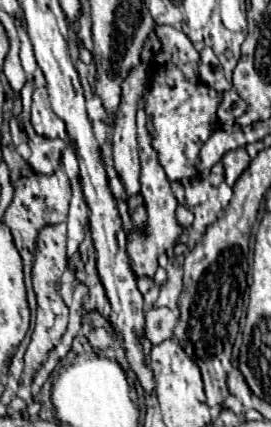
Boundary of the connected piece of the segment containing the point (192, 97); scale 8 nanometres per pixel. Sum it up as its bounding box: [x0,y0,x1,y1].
[145,26,221,180]

